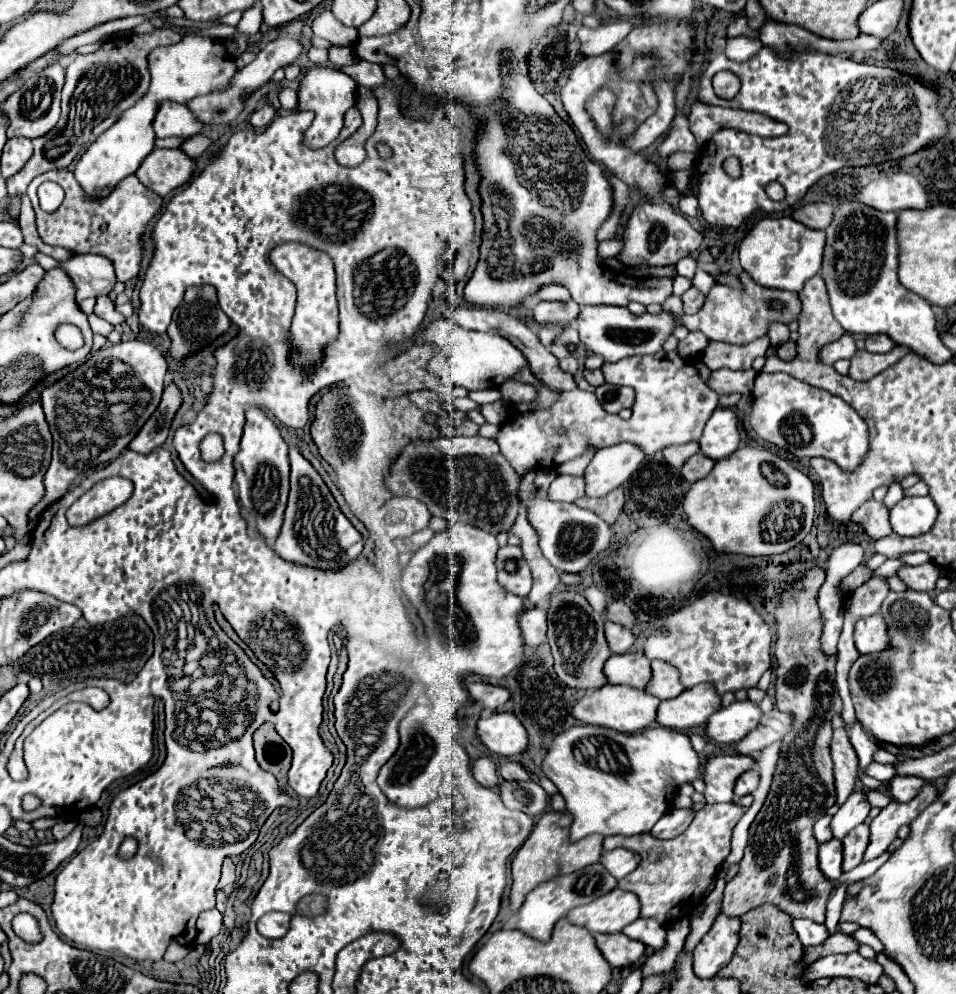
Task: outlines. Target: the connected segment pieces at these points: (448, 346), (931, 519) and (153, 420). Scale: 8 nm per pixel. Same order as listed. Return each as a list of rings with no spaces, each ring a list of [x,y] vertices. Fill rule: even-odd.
[[[436,320],[430,324],[430,328],[422,334],[424,342],[430,342],[436,346],[436,356],[434,360],[430,360],[430,368],[434,368],[434,374],[440,372],[440,358],[446,360],[444,368],[444,376],[450,376],[454,386],[464,386],[468,388],[468,397],[470,392],[482,392],[482,390],[498,390],[494,386],[504,384],[506,380],[512,380],[522,368],[528,368],[528,360],[524,358],[524,354],[512,346],[506,338],[488,332],[474,332],[474,330],[464,330],[460,328],[454,320]]]
[[[930,496],[902,498],[890,510],[890,524],[900,536],[926,534],[938,518],[938,508]]]
[[[170,382],[164,388],[164,396],[162,396],[162,402],[156,408],[156,412],[148,418],[148,422],[142,426],[138,436],[130,442],[130,450],[146,454],[146,452],[162,446],[170,432],[172,418],[174,418],[176,410],[180,408],[180,404],[182,404],[182,394],[178,394],[176,384]]]

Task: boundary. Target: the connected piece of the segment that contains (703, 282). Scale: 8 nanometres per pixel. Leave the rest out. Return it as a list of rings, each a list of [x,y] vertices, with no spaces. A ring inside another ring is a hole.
[[[696,270],[696,276],[694,276],[694,282],[692,282],[704,296],[708,296],[710,288],[714,286],[714,278],[710,274],[706,274],[704,270]]]

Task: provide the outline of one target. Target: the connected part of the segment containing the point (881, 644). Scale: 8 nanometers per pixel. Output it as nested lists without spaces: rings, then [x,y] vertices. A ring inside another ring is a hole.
[[[880,614],[858,620],[856,624],[856,648],[860,654],[884,652],[890,648],[890,634],[884,618]]]

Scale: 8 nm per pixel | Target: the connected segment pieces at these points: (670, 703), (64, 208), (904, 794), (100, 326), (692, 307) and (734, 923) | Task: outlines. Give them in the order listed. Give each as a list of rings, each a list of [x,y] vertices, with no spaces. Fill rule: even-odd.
[[[698,684],[690,690],[684,690],[672,700],[662,700],[658,706],[656,722],[670,726],[672,730],[688,730],[702,726],[710,714],[722,708],[722,698],[716,692],[714,684]]]
[[[68,168],[50,170],[50,172],[36,176],[30,182],[30,188],[26,192],[32,200],[32,206],[36,212],[36,228],[38,228],[38,234],[44,244],[66,248],[72,254],[106,256],[114,264],[118,282],[128,282],[138,276],[140,254],[142,254],[140,236],[144,232],[144,226],[160,210],[162,198],[158,194],[150,192],[136,176],[128,176],[126,180],[122,180],[122,184],[118,184],[118,188],[114,188],[114,192],[102,200],[82,200],[82,188],[78,188],[76,178],[74,178],[72,170],[68,170]],[[46,180],[58,182],[66,192],[66,198],[60,204],[60,208],[50,214],[38,206],[38,196],[36,196],[36,188]]]
[[[894,776],[890,784],[890,794],[898,802],[910,802],[922,788],[922,778],[916,776]]]
[[[90,314],[90,316],[88,316],[88,322],[90,322],[90,326],[92,326],[94,334],[102,334],[102,336],[108,336],[108,334],[114,330],[114,326],[112,326],[112,324],[108,324],[106,320],[98,318],[96,314]]]
[[[692,286],[688,292],[682,294],[682,302],[684,302],[684,314],[696,314],[704,304],[704,296]]]
[[[718,916],[700,944],[694,948],[694,974],[698,978],[714,978],[734,954],[738,944],[738,918]]]

